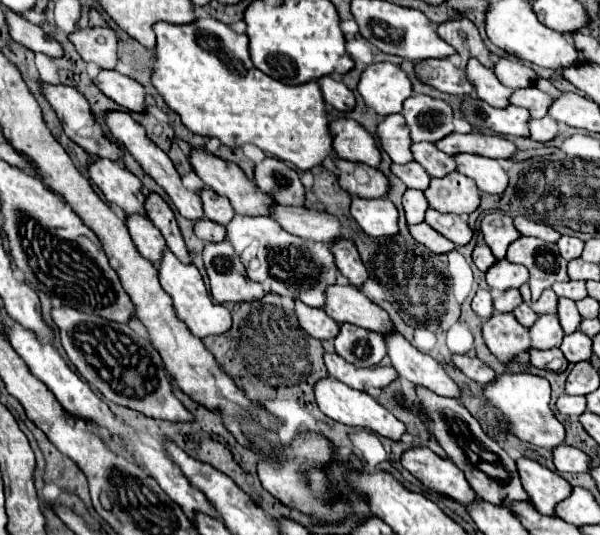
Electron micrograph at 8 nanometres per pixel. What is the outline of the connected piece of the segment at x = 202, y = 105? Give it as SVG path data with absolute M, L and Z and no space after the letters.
M198 17L186 25L156 23L156 49L150 69L150 79L156 91L162 95L166 105L176 111L182 123L198 135L216 137L228 147L242 147L252 143L260 147L266 155L278 157L294 167L308 171L322 165L324 157L332 151L332 139L328 131L328 119L324 109L324 99L316 81L302 85L286 85L266 77L260 69L254 69L248 49L246 35L234 33L226 23L212 17Z

